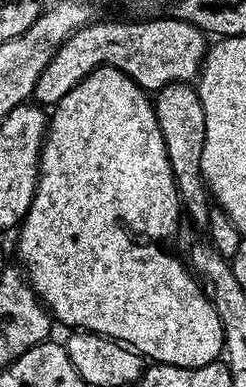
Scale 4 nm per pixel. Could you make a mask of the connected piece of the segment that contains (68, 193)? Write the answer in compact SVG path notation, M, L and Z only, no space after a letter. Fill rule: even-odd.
M96 67L90 75L83 77L83 81L79 81L79 85L75 85L75 89L71 89L71 93L67 93L67 97L57 102L48 120L49 130L45 132L45 144L41 146L41 178L37 180L31 209L21 220L16 232L20 266L34 293L45 304L45 310L56 322L58 319L59 322L66 323L69 329L94 331L97 335L116 339L118 343L132 347L153 363L166 363L176 367L202 367L218 362L225 349L225 327L221 323L219 313L215 313L213 300L207 294L206 288L195 278L194 272L184 262L181 264L167 248L161 247L161 243L167 242L176 233L181 221L183 223L183 210L171 161L168 160L167 145L164 144L159 121L156 120L154 100L134 79L127 77L119 69Z

